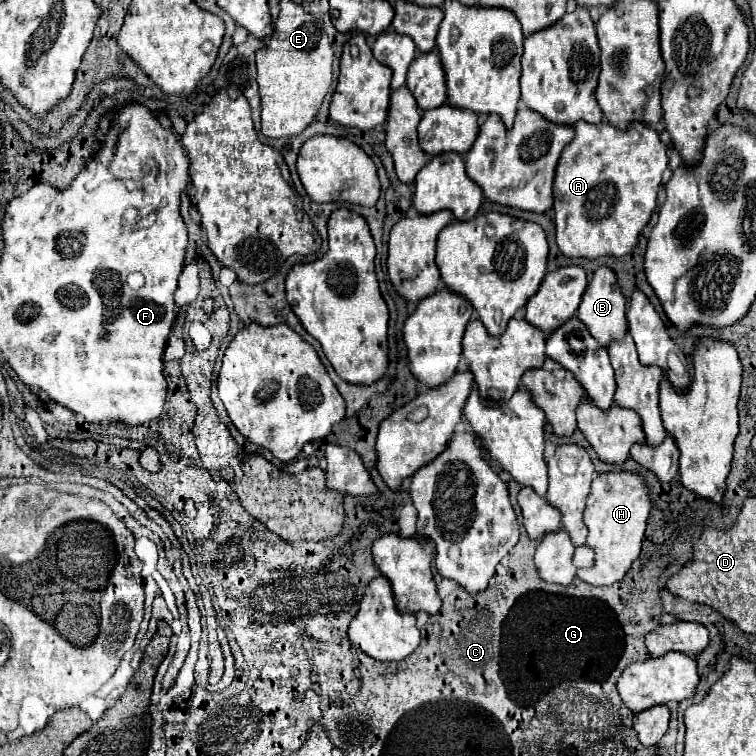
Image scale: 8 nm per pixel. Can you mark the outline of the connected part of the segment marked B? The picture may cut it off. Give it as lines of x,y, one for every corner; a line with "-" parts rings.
602,266
592,274
592,280
582,296
580,308
578,308
578,318
586,324
586,328
590,330
590,334
602,344
608,346
612,340
620,340
624,338
626,330
628,330
628,320
626,320
626,298
618,286
616,274
608,268

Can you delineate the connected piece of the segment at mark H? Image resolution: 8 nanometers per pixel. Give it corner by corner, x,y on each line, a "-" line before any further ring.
604,472
592,480
592,492
586,500
584,522
588,526
586,544
594,548
596,558
590,568
580,568
578,578
592,586
610,586
624,578
630,564
640,556
644,530
652,512
652,496
646,480
636,472

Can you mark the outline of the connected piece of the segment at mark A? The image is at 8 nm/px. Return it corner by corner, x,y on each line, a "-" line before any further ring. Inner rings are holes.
576,122
576,138
564,148
556,178
554,178
554,224
556,242
564,256
600,258
606,254
624,256
638,242
638,234
650,220
656,208
656,194
662,184
664,170
668,168
668,146
660,140
660,134
648,126
634,122
626,130
612,126
610,122

